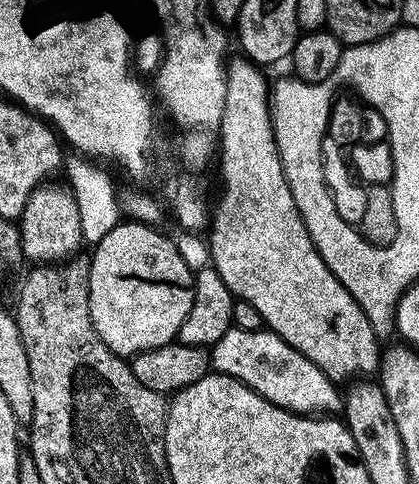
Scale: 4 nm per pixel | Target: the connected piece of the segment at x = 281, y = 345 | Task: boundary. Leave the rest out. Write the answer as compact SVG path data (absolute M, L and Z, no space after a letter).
M235 328L224 336L212 348L212 366L215 371L229 378L235 378L237 382L243 382L249 390L254 390L262 398L269 400L274 406L282 410L289 410L303 416L334 416L343 409L344 398L341 393L337 394L335 383L316 364L309 362L304 355L297 354L291 346L278 334L273 334L268 328L262 330L241 330Z

